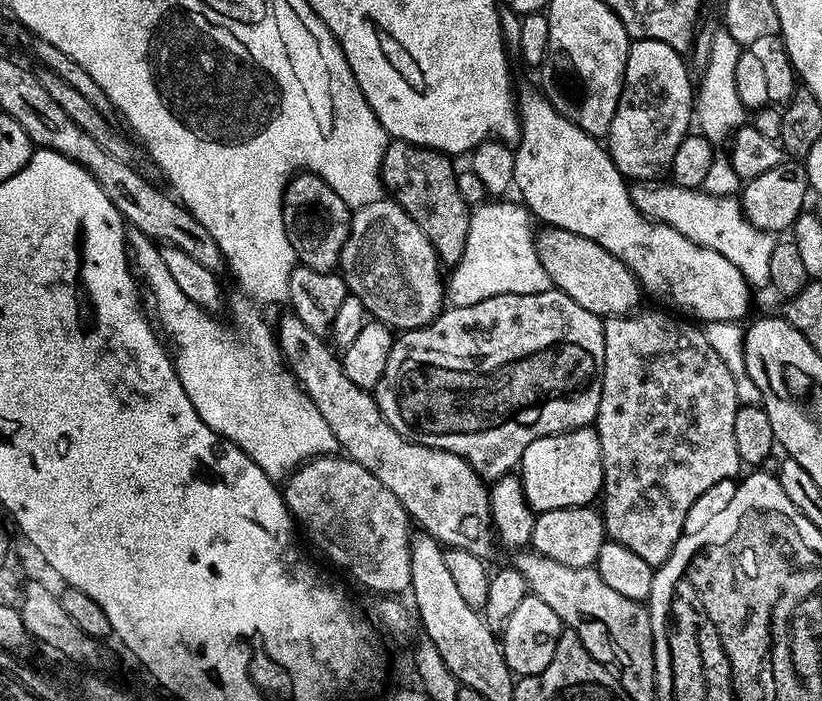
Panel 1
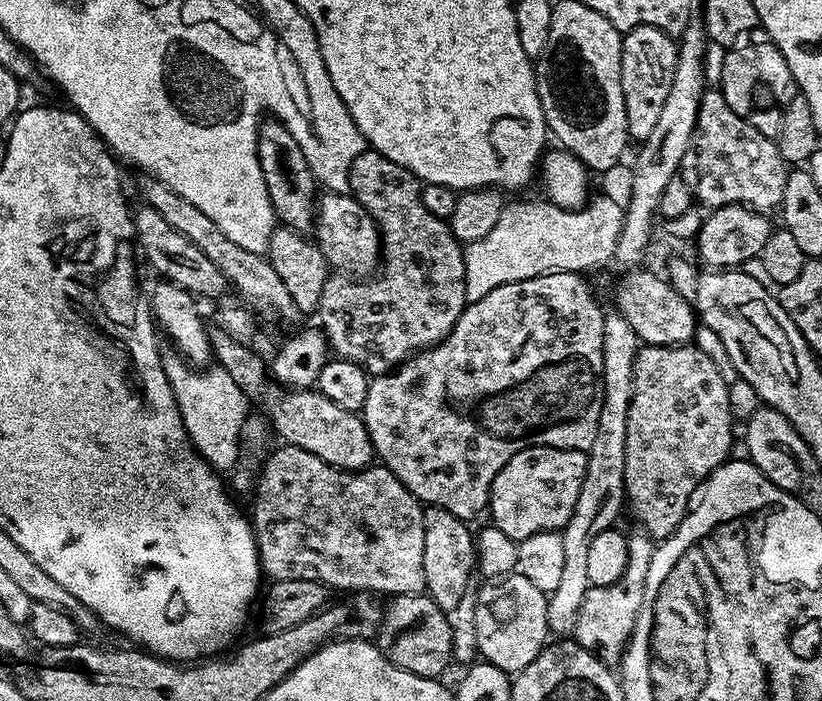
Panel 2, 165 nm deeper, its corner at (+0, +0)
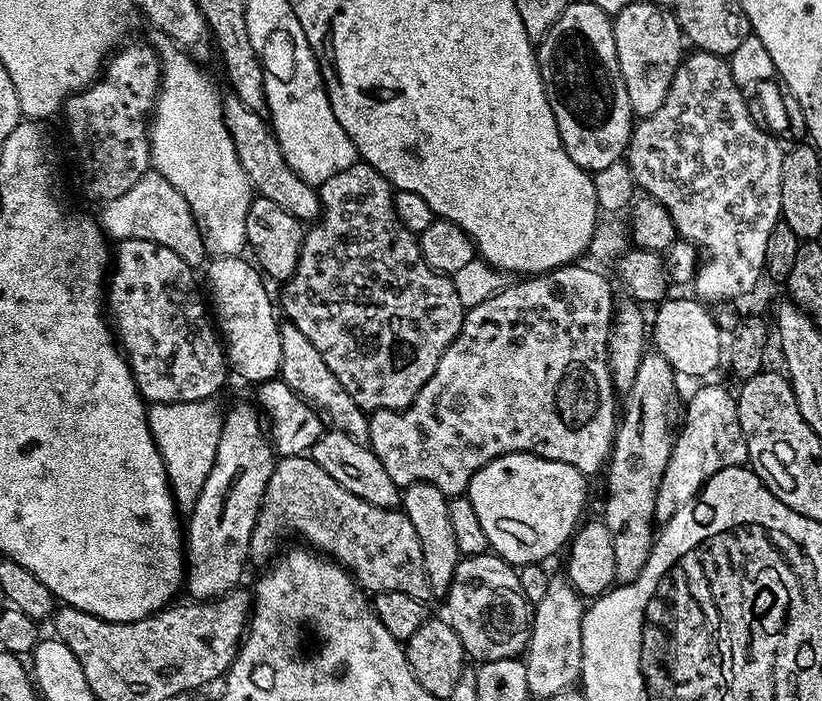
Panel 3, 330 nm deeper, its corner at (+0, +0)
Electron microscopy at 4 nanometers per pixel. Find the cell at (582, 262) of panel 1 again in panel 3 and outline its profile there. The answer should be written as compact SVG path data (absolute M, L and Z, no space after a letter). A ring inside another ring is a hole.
M665 299L663 303L655 309L656 317L650 320L650 340L655 351L670 362L670 366L681 377L684 376L708 376L722 362L722 350L720 354L720 328L716 325L716 320L707 312L705 305L699 299L692 300L671 300Z

